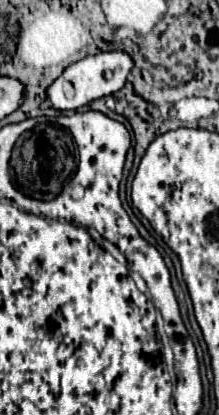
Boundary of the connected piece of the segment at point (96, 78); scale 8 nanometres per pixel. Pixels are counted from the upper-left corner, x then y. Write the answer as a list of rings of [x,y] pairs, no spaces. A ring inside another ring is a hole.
[[[112,50],[112,52],[100,52],[100,54],[94,54],[94,56],[86,56],[74,64],[70,64],[62,76],[48,88],[46,96],[52,104],[52,108],[58,108],[58,110],[76,110],[96,98],[104,98],[104,96],[110,96],[114,92],[118,92],[126,80],[128,80],[128,74],[134,66],[134,60],[130,58],[130,54],[122,52],[122,50]]]

